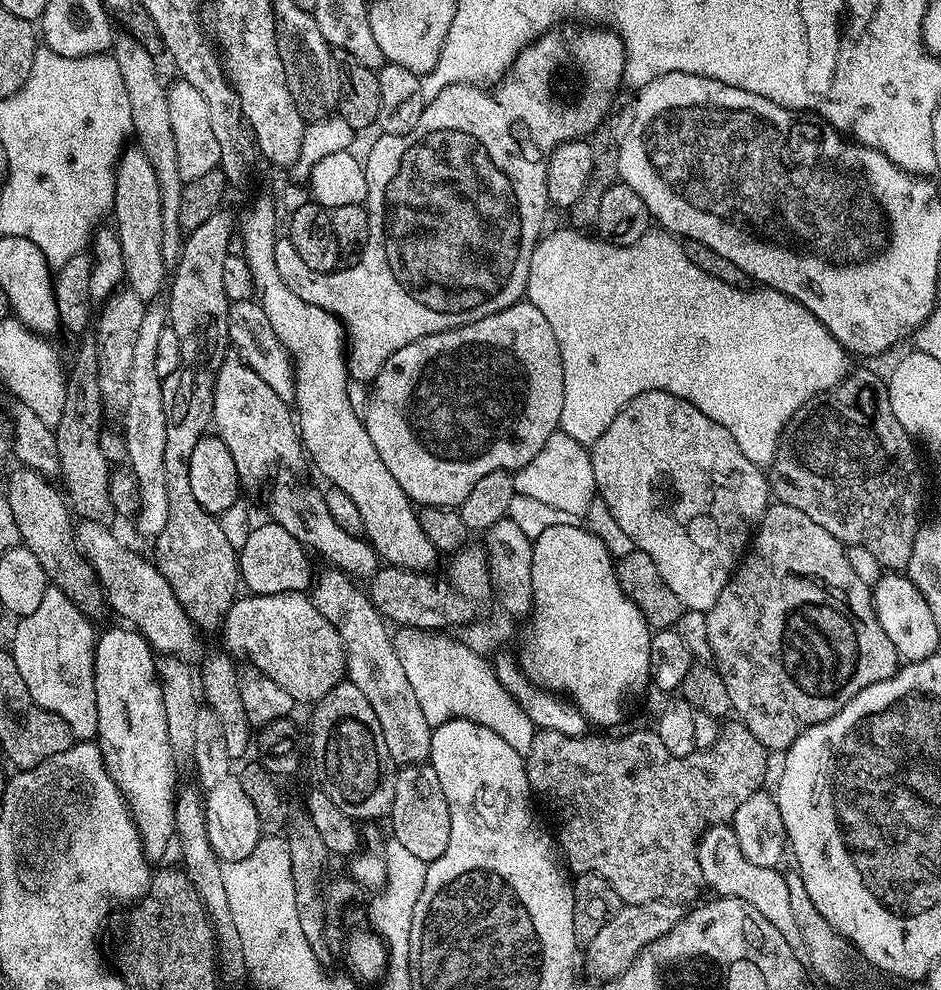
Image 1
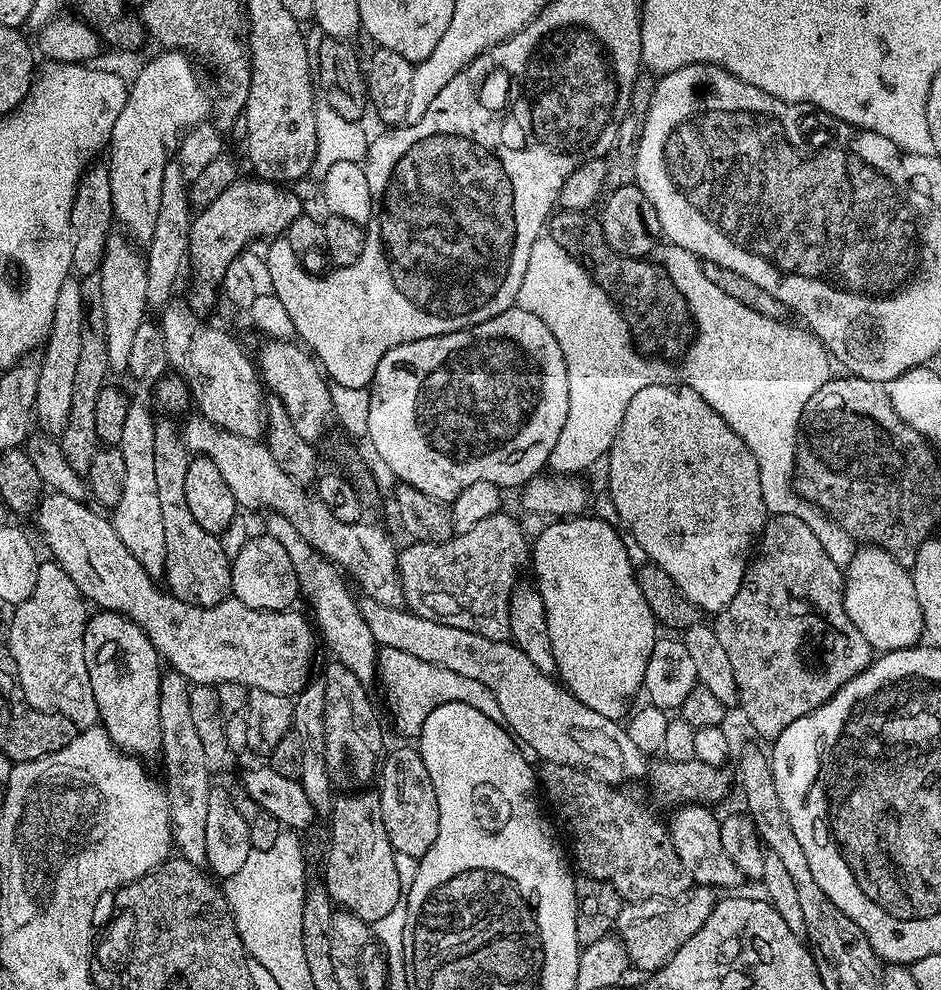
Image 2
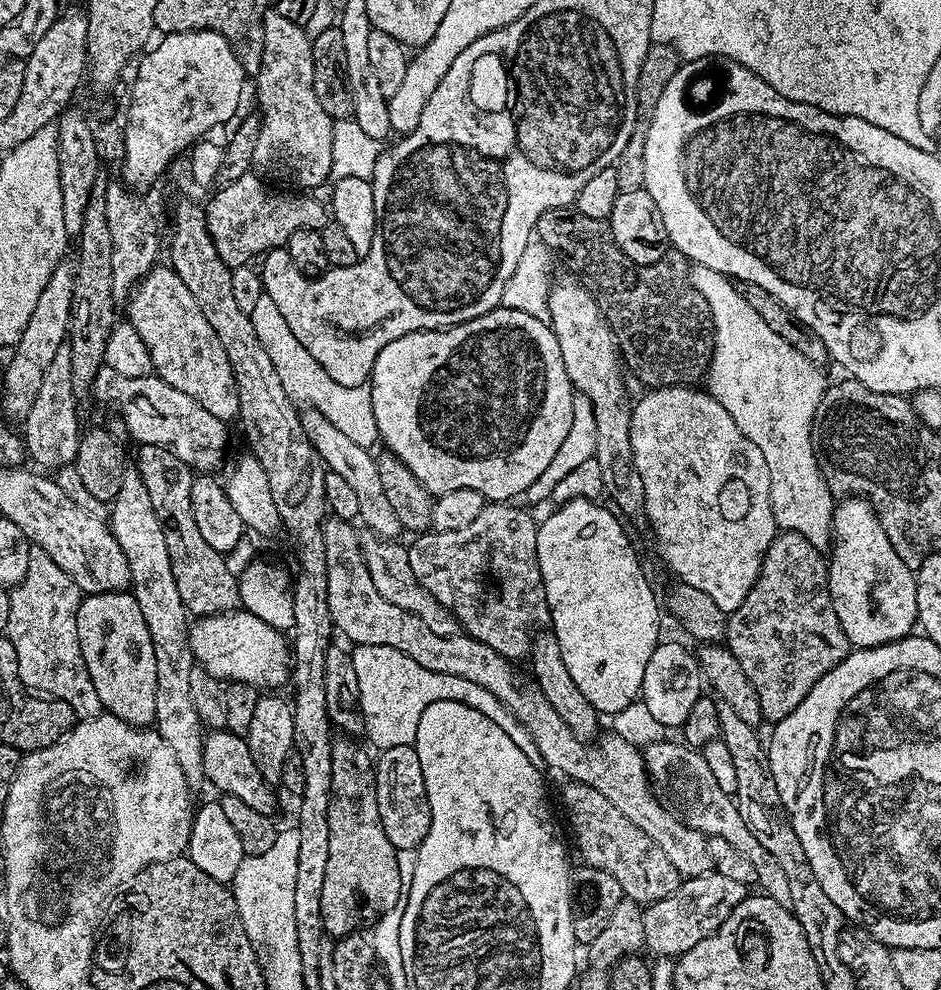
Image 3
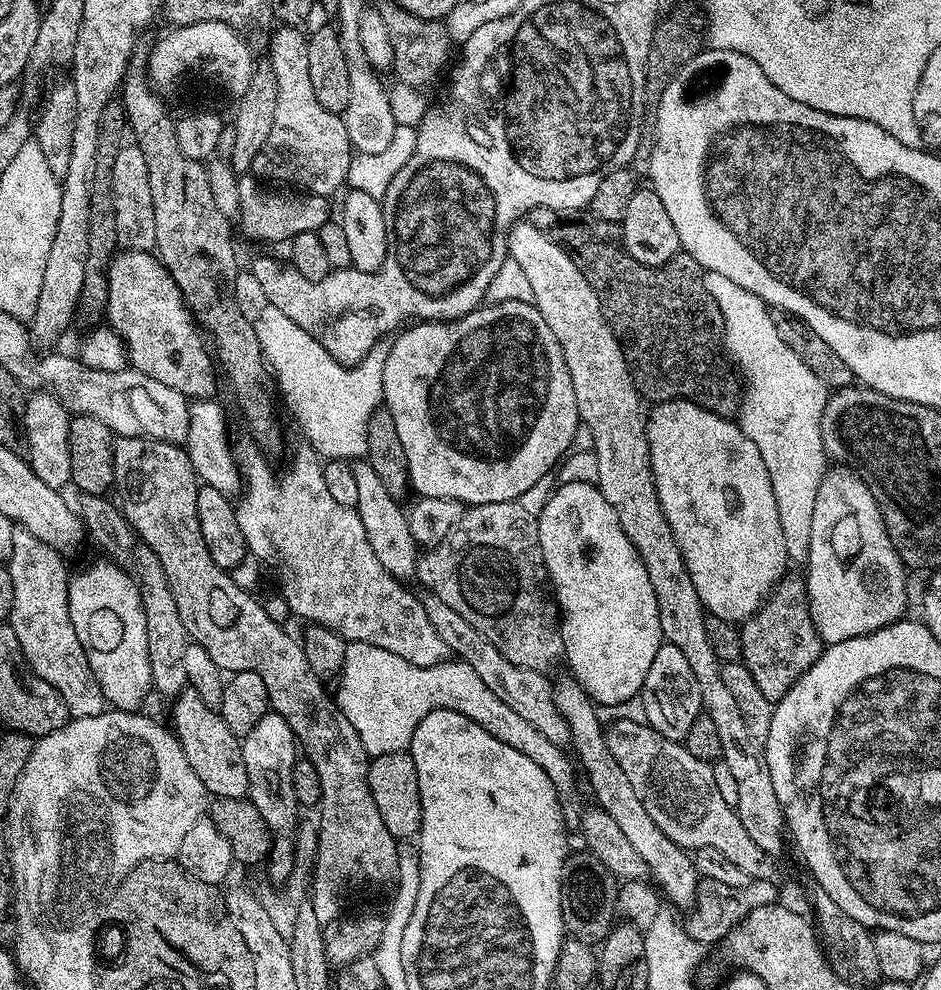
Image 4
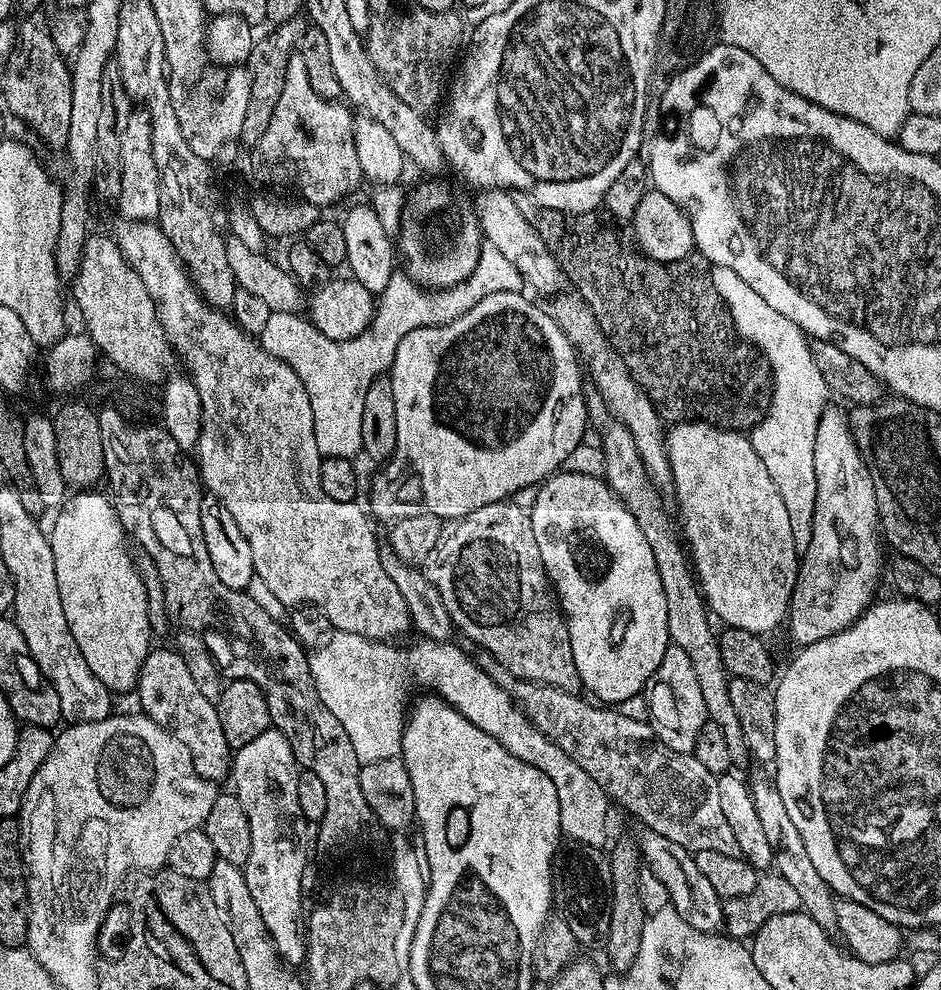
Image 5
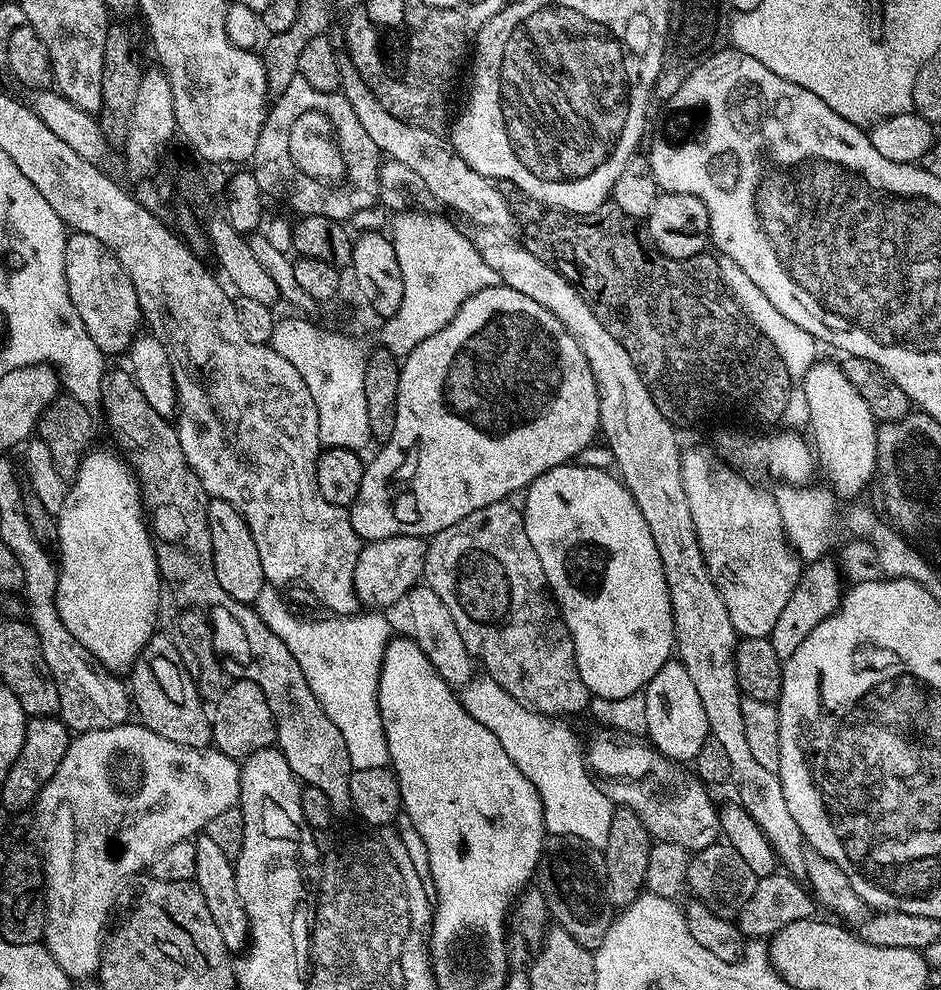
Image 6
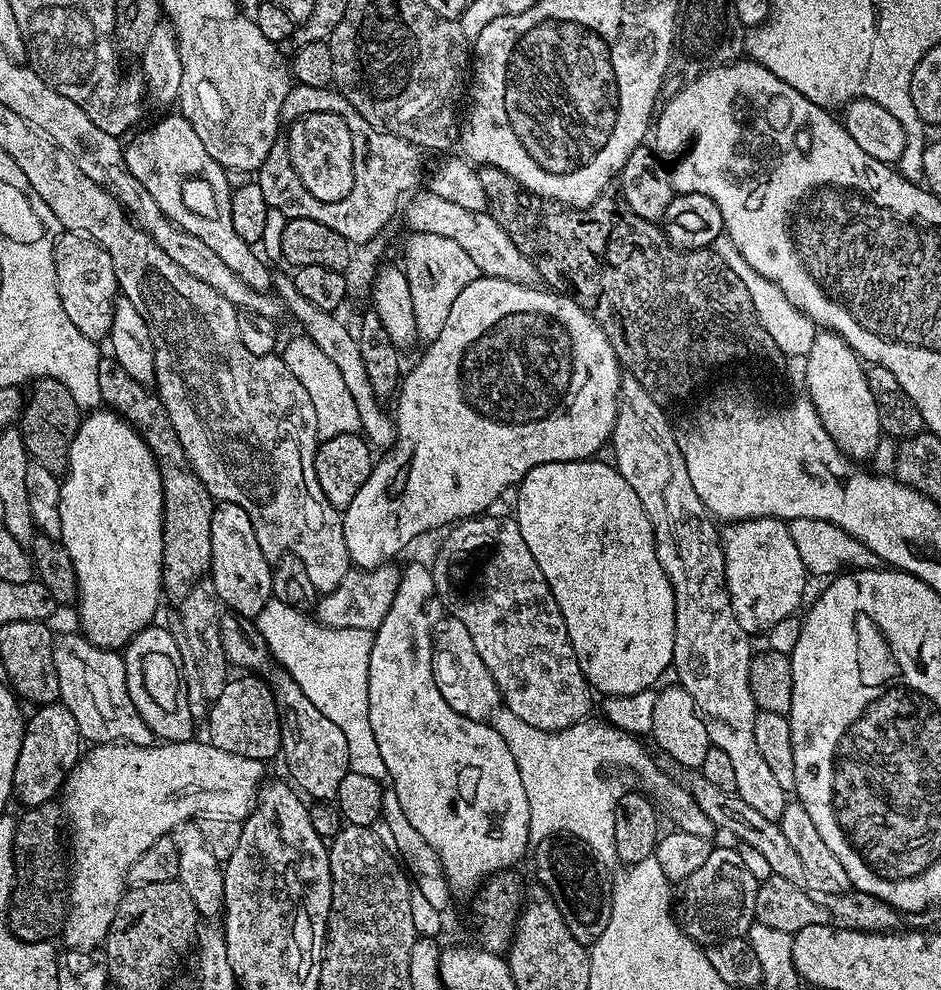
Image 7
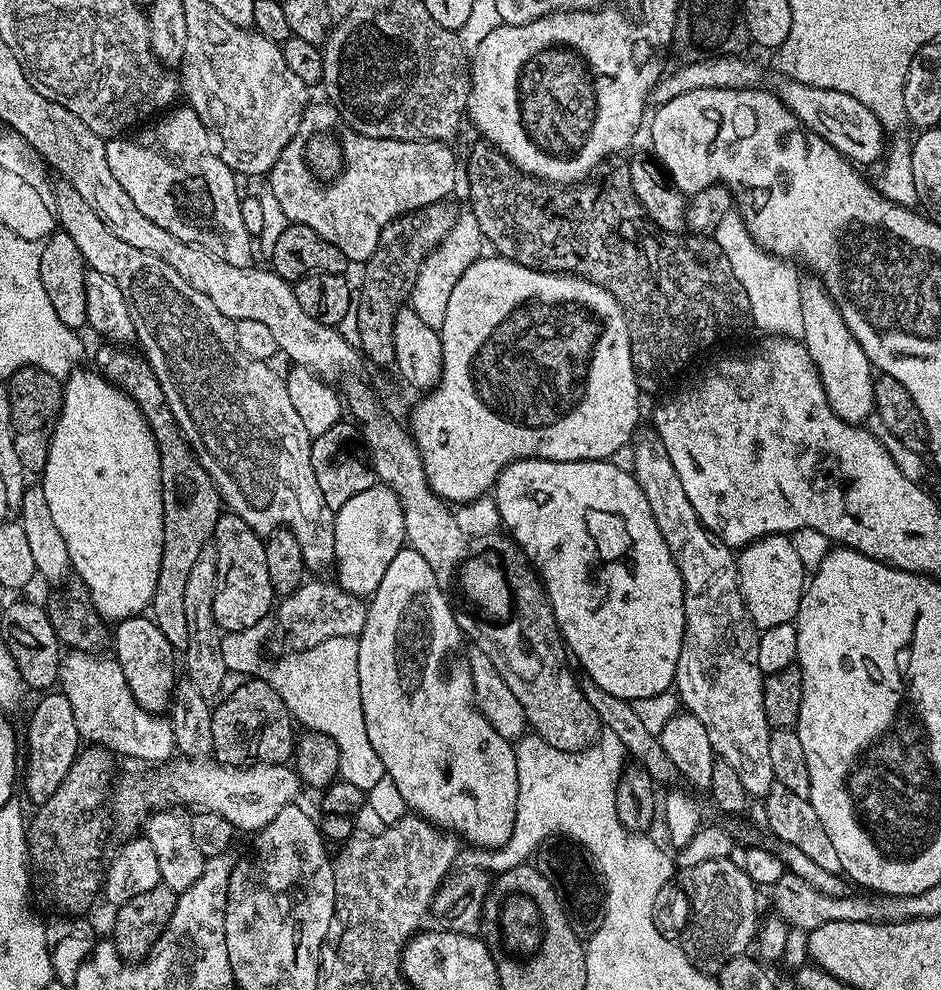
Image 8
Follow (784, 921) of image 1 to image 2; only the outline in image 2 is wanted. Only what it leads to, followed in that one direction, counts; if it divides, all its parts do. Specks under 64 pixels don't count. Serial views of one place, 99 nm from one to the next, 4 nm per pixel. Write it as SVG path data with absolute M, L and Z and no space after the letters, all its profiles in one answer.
M685 804L677 807L673 812L676 813L673 814L672 821L669 819L666 824L668 836L672 839L674 850L689 877L700 886L717 890L723 890L723 888L739 889L736 887L742 883L742 877L738 866L734 866L730 854L726 854L726 850L722 850L720 820L712 813L715 811L703 804Z

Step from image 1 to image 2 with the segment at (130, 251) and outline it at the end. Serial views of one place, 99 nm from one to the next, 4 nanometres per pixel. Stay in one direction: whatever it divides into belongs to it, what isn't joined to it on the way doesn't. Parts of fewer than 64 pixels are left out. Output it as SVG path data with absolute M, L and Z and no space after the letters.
M164 50L159 54L161 56L154 57L130 80L128 101L114 122L112 138L106 149L115 223L140 246L146 246L150 238L154 238L164 168L170 162L168 148L175 149L188 129L205 123L214 112L213 97L208 97L192 65L193 57L175 50Z

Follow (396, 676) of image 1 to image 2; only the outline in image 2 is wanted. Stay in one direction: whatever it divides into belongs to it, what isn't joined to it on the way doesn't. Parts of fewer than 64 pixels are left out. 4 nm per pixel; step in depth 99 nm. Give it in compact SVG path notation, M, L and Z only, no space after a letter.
M269 511L267 515L268 521L265 522L263 531L286 546L290 562L294 562L294 574L300 583L303 599L308 599L312 606L319 635L336 655L333 656L335 663L346 666L346 670L354 670L354 674L364 685L371 685L371 680L375 681L378 676L378 645L374 634L370 634L370 626L366 626L366 618L360 613L357 595L355 597L348 589L341 569L318 550L314 550L314 546L310 546L310 542L306 542L306 538L302 538L302 534L294 530L293 524L282 518L282 514Z

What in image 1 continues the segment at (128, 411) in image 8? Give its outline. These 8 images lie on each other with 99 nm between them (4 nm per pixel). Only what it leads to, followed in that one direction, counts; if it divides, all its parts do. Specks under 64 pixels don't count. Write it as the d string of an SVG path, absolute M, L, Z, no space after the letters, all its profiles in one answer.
M128 626L108 628L96 637L94 694L98 702L98 730L94 743L100 748L110 778L120 787L132 821L140 835L144 854L156 862L164 856L176 835L176 763L170 730L166 730L166 706L162 706L157 657L139 632Z

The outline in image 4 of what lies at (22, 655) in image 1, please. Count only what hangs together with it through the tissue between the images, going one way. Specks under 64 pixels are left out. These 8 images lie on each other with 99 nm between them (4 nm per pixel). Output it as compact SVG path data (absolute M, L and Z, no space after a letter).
M17 527L14 534L14 550L6 561L6 567L12 579L12 611L10 623L14 634L18 634L18 643L22 646L22 654L32 673L54 686L68 707L69 717L97 716L106 710L106 701L94 674L90 670L90 662L86 662L86 654L82 650L82 642L78 642L78 634L74 634L74 622L70 622L70 606L68 605L68 581L70 571L64 565L65 557L57 548L46 546L42 538L34 538L30 530Z

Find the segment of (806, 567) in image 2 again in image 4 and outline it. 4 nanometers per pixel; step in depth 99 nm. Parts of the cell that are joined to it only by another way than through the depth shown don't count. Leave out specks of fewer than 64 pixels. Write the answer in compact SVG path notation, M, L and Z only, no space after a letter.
M785 575L784 579L768 593L764 604L740 628L742 663L754 674L754 682L766 698L773 702L782 699L790 686L819 658L826 645L818 630L812 625L808 609L808 586L803 575Z

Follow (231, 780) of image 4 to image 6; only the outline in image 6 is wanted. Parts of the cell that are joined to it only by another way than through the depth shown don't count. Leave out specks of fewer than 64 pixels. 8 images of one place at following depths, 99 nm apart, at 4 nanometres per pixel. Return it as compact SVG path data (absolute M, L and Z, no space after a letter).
M157 634L140 649L136 663L130 669L130 700L139 723L191 748L207 749L212 744L212 725L205 701L200 698L196 682L182 664L181 655L164 635Z

